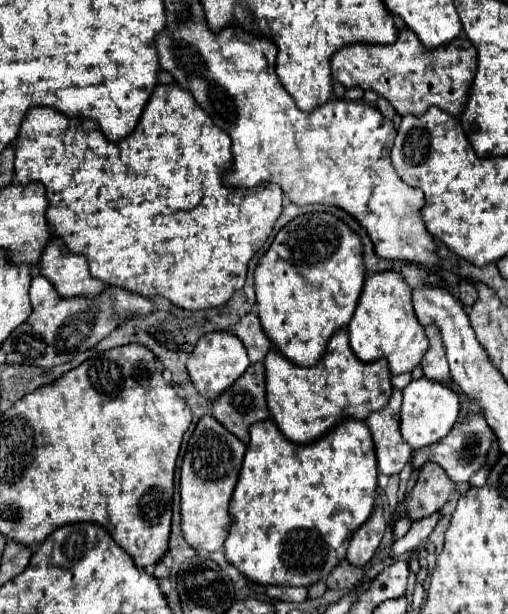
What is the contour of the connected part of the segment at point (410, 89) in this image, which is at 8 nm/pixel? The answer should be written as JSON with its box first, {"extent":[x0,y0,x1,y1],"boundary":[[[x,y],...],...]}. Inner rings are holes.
{"extent":[331,29,477,115],"boundary":[[[403,29],[393,45],[347,45],[331,59],[333,79],[343,87],[371,89],[385,97],[399,115],[423,115],[431,105],[459,115],[465,109],[467,95],[477,69],[477,49],[469,39],[457,37],[449,45],[427,49],[411,29]]]}

